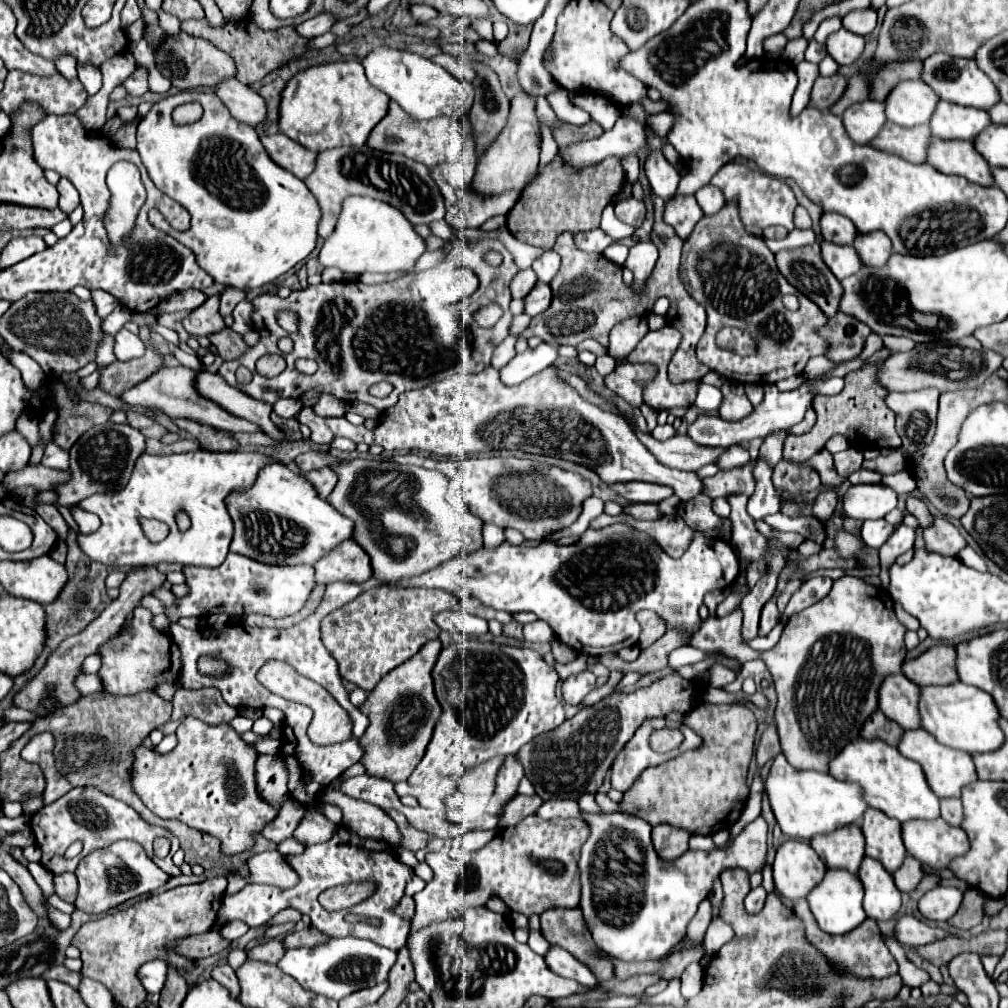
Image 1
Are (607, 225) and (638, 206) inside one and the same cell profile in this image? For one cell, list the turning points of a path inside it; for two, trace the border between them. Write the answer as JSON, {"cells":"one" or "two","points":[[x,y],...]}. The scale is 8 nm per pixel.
{"cells":"two","points":[[614,204],[614,211],[616,217],[618,217],[620,221],[625,221],[626,223],[629,223],[630,225],[633,225],[636,228]]}

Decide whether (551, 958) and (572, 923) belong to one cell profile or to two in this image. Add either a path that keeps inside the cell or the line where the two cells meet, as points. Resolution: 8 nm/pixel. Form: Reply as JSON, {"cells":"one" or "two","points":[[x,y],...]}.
{"cells":"two","points":[[551,946],[558,946],[563,950],[569,951],[578,961],[581,961],[591,969],[591,972],[599,982]]}

